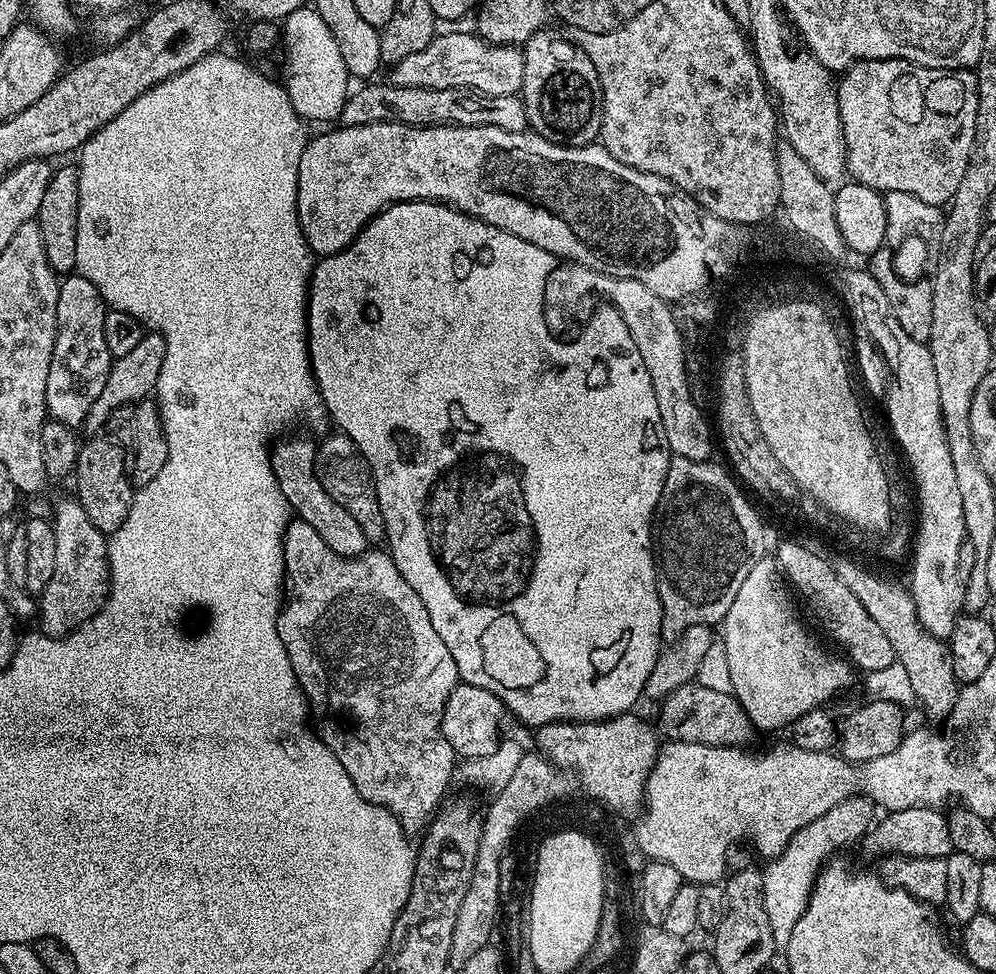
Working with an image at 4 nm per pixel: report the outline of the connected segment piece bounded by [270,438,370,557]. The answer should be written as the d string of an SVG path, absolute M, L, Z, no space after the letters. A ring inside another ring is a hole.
M294 438L279 441L271 451L272 472L275 474L279 489L282 490L293 513L318 532L318 537L338 556L360 556L369 551L370 542L358 526L354 514L346 510L330 495L319 475L314 474L314 465L308 461L308 447L313 441L308 438Z

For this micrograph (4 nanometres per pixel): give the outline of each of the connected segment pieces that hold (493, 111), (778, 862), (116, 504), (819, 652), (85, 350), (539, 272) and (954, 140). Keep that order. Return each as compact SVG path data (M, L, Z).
M376 82L365 83L368 85L361 92L353 91L349 95L342 117L344 124L362 126L363 124L373 124L375 120L391 120L395 117L397 121L417 126L447 123L489 124L490 126L502 126L502 130L518 130L519 132L525 131L529 127L528 112L524 109L524 101L519 95L489 96L485 99L479 94L469 94L467 91L454 88L447 88L446 90L438 90L437 88L398 88L390 82L385 82L385 84L372 83Z
M862 795L846 797L844 801L816 821L802 826L790 838L780 856L767 865L769 868L763 869L764 906L772 927L774 947L777 951L787 951L794 928L809 904L812 888L829 861L839 853L836 851L846 847L847 844L854 843L856 839L857 843L867 836L877 816L876 804L867 797Z
M100 438L85 439L80 445L80 453L76 459L75 499L79 500L82 510L86 510L86 518L98 526L98 530L105 534L111 534L126 522L126 514L130 514L130 506L134 489L130 479L130 468L126 463L126 452L124 452L115 439L96 440Z
M761 558L754 566L754 570L750 570L746 582L742 582L738 598L732 600L732 605L724 613L722 639L730 662L732 692L757 729L787 729L810 710L827 705L827 700L834 699L843 688L848 688L852 684L853 665L843 655L835 651L827 652L808 633L807 626L800 621L800 616L796 613L797 601L794 596L792 601L791 595L793 596L793 593L775 559Z
M68 274L60 280L54 354L50 358L50 374L46 374L46 406L51 419L73 430L83 425L106 386L106 378L110 378L114 357L106 346L105 311L106 305L94 282L79 274Z
M407 200L401 204L392 204L389 208L374 217L368 225L354 238L349 248L335 252L332 256L317 259L312 271L312 279L306 301L306 319L308 321L308 355L312 358L312 372L316 376L316 386L320 390L323 411L337 424L339 431L347 436L352 444L372 467L372 480L376 484L378 506L384 519L384 535L386 552L391 556L393 564L401 571L402 577L414 588L418 597L422 598L422 606L426 606L426 614L430 614L430 622L434 630L438 630L438 638L446 642L446 650L450 650L450 658L454 658L454 666L458 666L460 680L466 684L482 686L490 690L503 702L505 709L512 712L524 724L539 726L541 724L559 724L561 722L589 722L592 720L608 720L612 716L625 715L636 704L636 699L644 696L646 678L650 678L650 670L654 670L654 662L662 651L662 606L658 594L658 560L654 555L654 517L660 507L660 495L666 482L670 453L666 434L662 426L662 414L658 414L658 398L654 398L654 382L650 382L650 370L646 370L646 362L642 356L636 356L636 344L632 344L632 336L628 336L628 328L620 324L620 316L616 312L600 312L596 320L592 320L592 328L584 332L584 340L580 344L572 344L572 348L560 348L560 344L552 344L548 340L548 332L544 332L544 324L540 324L540 288L544 288L544 276L548 276L551 268L557 267L557 257L542 250L534 242L520 238L502 230L498 226L490 226L481 220L459 212L456 207L441 204L434 200Z
M862 60L853 63L838 80L840 98L840 121L844 131L844 144L848 147L848 172L851 179L858 184L865 184L881 194L905 192L927 204L944 206L956 195L958 186L966 174L970 162L972 147L976 141L976 119L978 118L977 73L972 70L949 70L947 68L927 68L912 64L909 60Z

